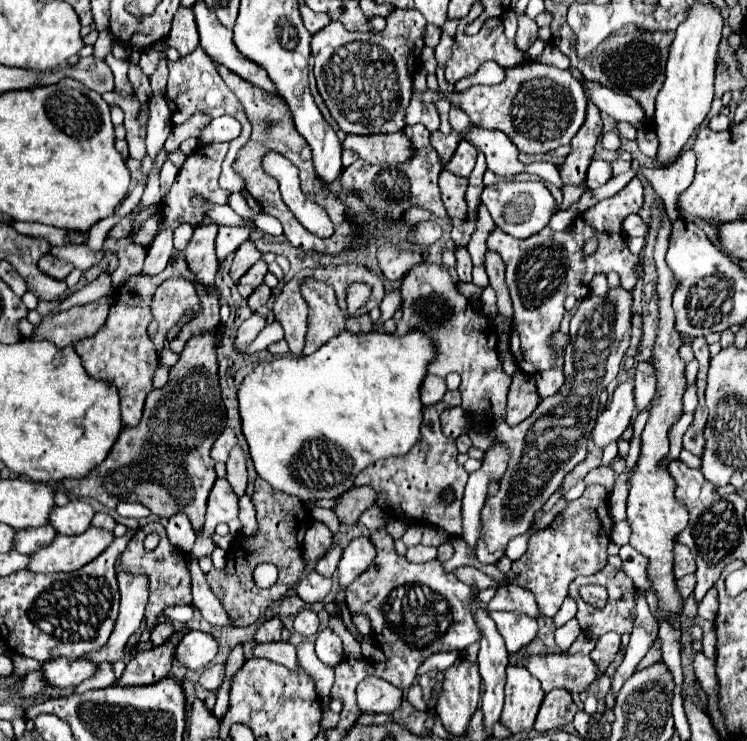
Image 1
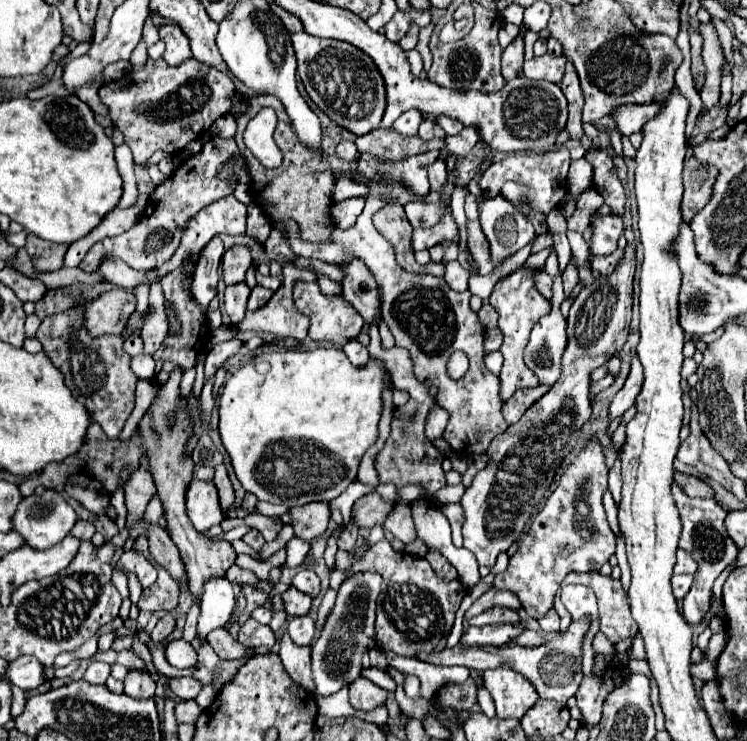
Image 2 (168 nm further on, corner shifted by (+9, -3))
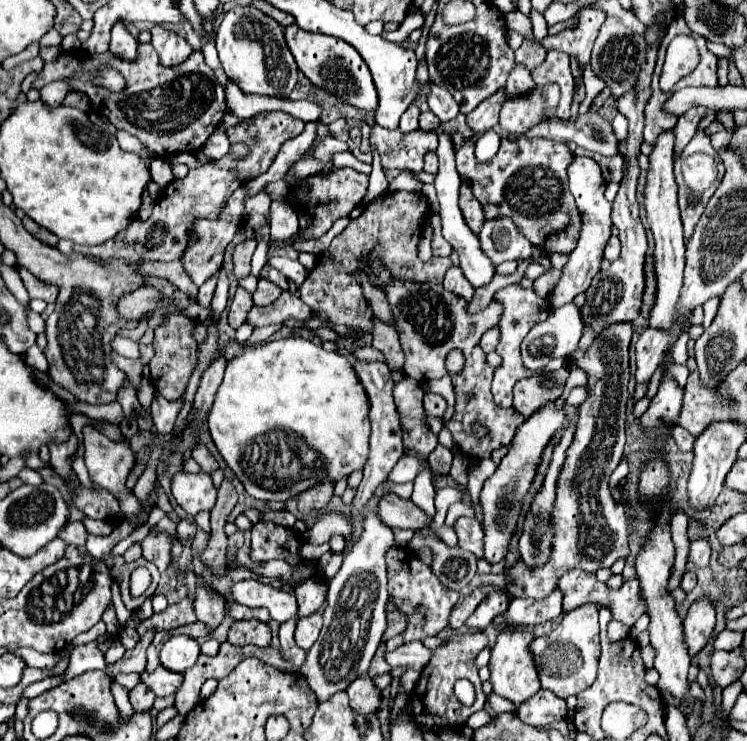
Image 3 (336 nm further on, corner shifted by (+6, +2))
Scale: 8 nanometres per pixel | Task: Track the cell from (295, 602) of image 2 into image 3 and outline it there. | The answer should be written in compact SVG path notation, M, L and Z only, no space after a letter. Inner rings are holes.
M242 580L232 586L232 596L236 602L240 602L244 606L268 608L272 620L286 622L286 620L298 618L296 596L292 590L272 588L260 580Z

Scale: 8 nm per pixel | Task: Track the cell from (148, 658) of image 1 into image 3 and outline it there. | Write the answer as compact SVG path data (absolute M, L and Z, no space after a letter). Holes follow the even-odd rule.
M144 682L136 684L136 686L130 690L130 704L132 704L134 710L140 710L140 712L150 710L152 704L154 704L154 698L156 698L156 696L152 694L152 690L148 690L148 688L144 686Z

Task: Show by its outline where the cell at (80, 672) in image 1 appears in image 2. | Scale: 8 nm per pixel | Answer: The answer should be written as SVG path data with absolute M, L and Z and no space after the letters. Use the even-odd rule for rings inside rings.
M21 655L15 661L11 661L5 677L11 685L21 687L23 691L37 689L39 685L45 683L43 667L41 663L37 663L37 659L33 659L33 655Z

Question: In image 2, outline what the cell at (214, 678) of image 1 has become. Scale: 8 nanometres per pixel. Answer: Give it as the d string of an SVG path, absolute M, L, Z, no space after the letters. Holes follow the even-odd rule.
M167 677L167 689L179 699L195 699L201 691L201 683L193 677Z

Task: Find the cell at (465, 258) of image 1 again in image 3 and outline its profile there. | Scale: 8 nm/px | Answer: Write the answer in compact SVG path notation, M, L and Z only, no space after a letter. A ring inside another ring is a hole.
M452 266L448 272L446 272L446 278L442 282L442 286L466 300L472 300L474 296L474 286L468 286L468 280L464 278L462 270L458 266Z

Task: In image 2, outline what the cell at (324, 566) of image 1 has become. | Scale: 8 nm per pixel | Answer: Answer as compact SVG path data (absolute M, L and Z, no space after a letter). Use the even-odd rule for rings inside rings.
M305 569L305 571L299 571L295 577L293 577L293 583L291 583L297 591L309 595L311 599L315 599L321 591L319 587L319 577L315 575L313 569Z

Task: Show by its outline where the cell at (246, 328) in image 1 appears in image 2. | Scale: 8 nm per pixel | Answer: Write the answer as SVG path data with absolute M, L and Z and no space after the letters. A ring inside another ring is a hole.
M237 339L217 343L217 345L207 353L207 359L205 359L205 379L213 377L213 375L217 373L217 369L223 365L223 361L229 359L231 355L235 355L241 345L243 345L243 343L237 341Z

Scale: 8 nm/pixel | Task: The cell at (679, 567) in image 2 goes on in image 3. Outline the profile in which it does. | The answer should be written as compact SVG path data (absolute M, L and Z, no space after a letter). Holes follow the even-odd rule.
M694 540L690 542L690 556L688 562L696 564L696 566L708 566L710 562L710 544L706 540Z

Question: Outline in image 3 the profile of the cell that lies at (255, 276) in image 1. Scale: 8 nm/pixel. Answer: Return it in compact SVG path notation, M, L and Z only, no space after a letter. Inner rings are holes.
M238 286L234 298L232 298L232 304L230 304L230 314L228 314L228 320L230 320L230 326L232 328L240 328L244 322L246 322L246 316L248 316L248 310L254 306L252 302L252 294L246 292L242 286Z

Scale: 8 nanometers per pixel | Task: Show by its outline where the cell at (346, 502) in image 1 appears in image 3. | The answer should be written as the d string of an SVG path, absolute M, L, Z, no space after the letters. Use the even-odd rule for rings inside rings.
M386 494L380 498L380 502L376 506L376 514L390 528L420 530L420 528L428 528L428 524L432 522L432 518L424 516L420 512L420 508L416 508L410 500L398 498L394 494Z

